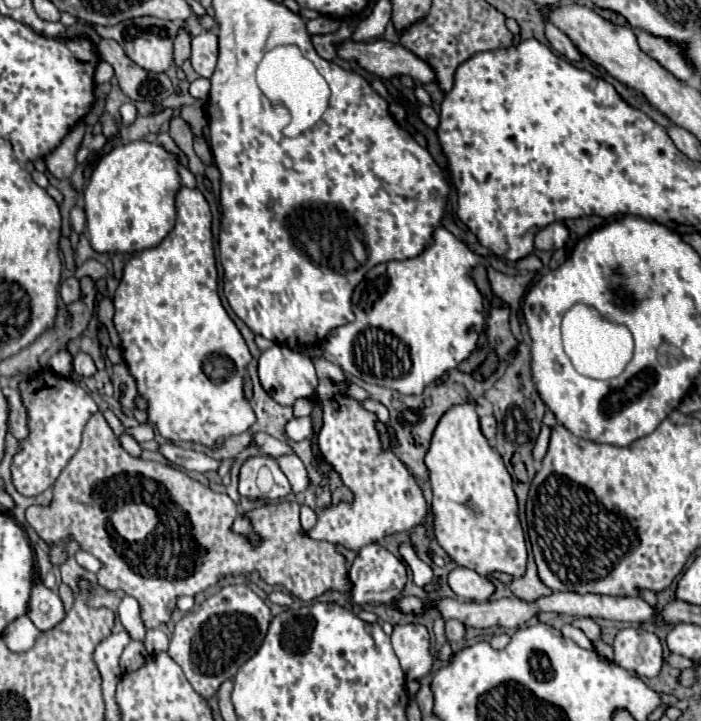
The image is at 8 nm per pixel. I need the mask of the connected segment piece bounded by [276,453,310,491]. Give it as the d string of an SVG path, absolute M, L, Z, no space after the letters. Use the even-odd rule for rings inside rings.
M290 453L290 455L282 455L282 457L276 457L282 473L288 477L288 481L292 483L292 491L304 491L310 483L308 479L308 471L304 467L304 463L300 461L300 457L296 453Z

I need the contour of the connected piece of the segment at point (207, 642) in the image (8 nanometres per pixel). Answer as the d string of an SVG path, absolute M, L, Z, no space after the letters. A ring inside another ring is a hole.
M228 585L176 623L168 653L182 667L196 693L208 699L262 645L270 619L268 605L248 585Z

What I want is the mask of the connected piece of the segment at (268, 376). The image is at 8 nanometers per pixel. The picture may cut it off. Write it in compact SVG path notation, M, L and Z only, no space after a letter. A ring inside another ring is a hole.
M274 343L270 349L262 351L258 359L258 377L264 391L280 405L294 405L294 401L300 397L312 397L318 383L312 359L280 343Z

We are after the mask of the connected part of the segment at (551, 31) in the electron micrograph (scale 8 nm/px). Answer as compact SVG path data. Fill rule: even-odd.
M546 23L546 37L548 37L548 41L552 43L552 47L554 47L558 53L562 53L564 57L568 57L570 61L582 61L582 55L580 55L580 51L574 47L574 43L572 43L558 27L554 27L552 23Z

